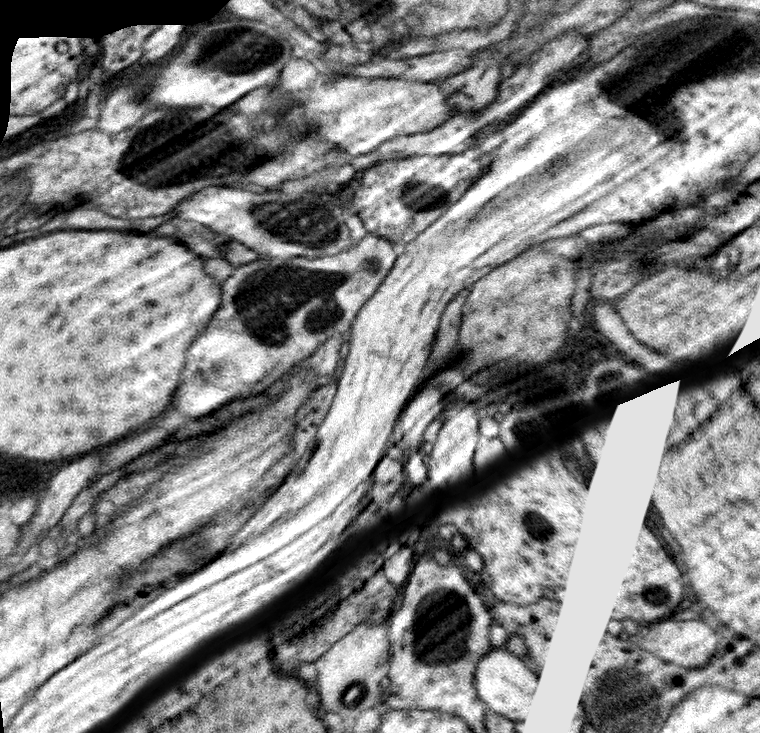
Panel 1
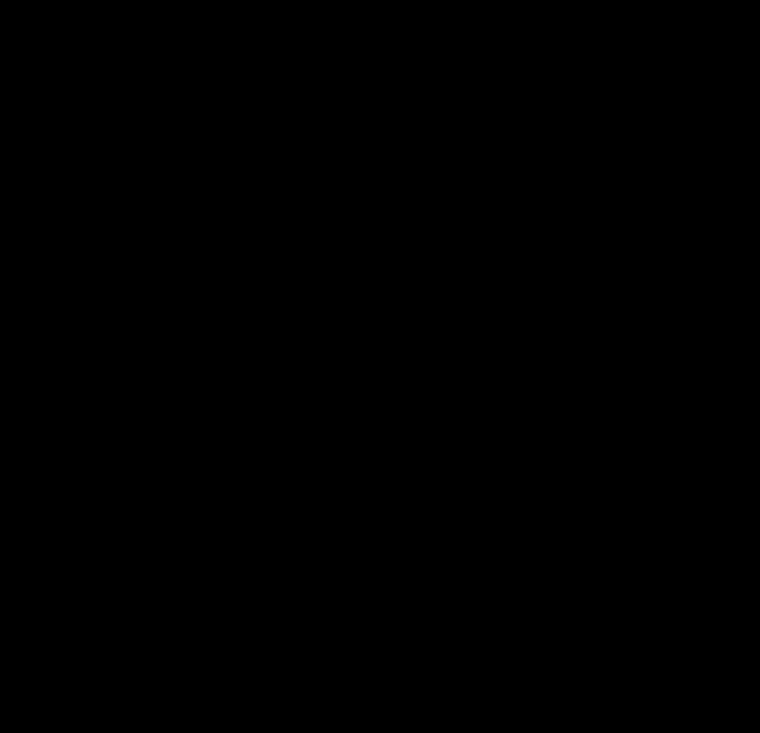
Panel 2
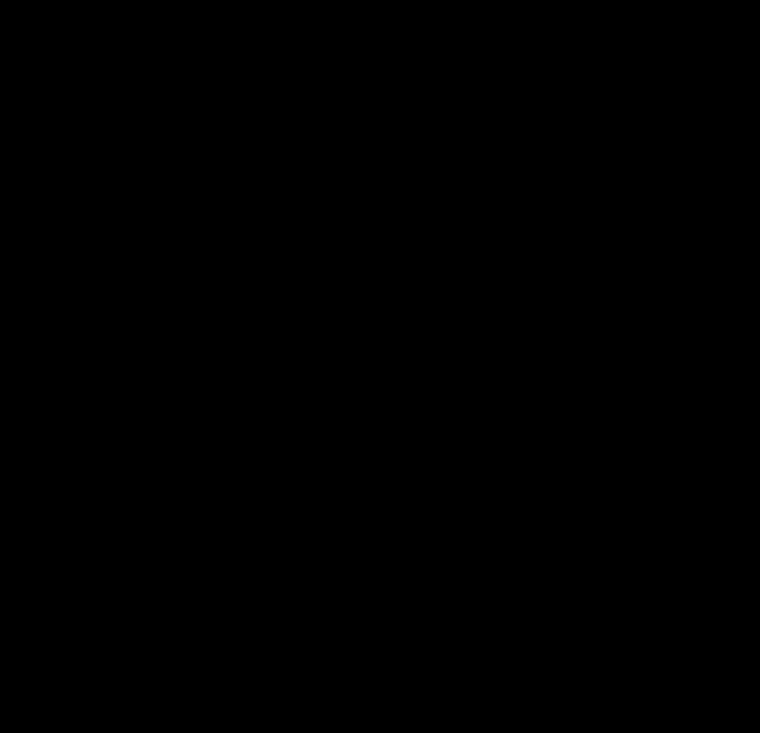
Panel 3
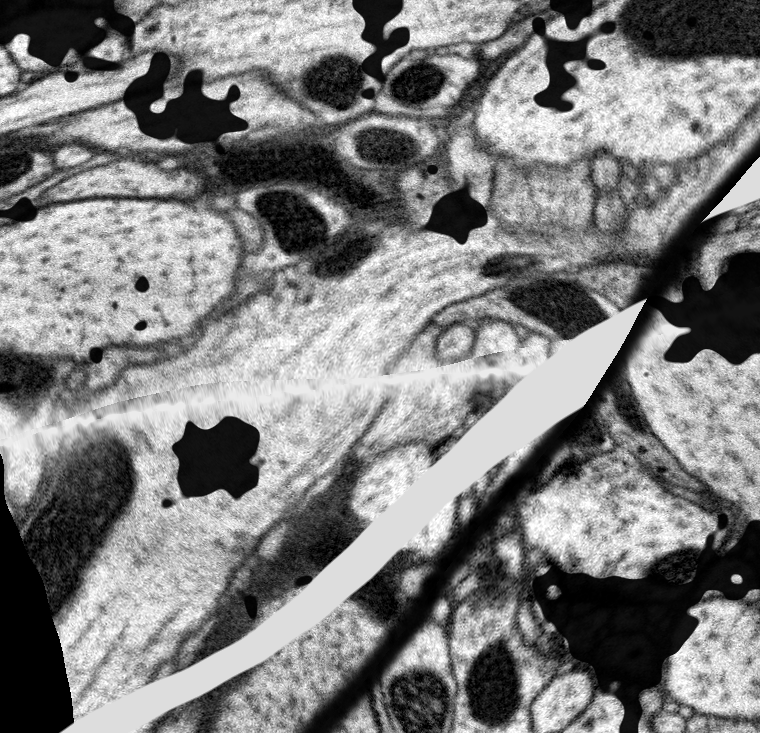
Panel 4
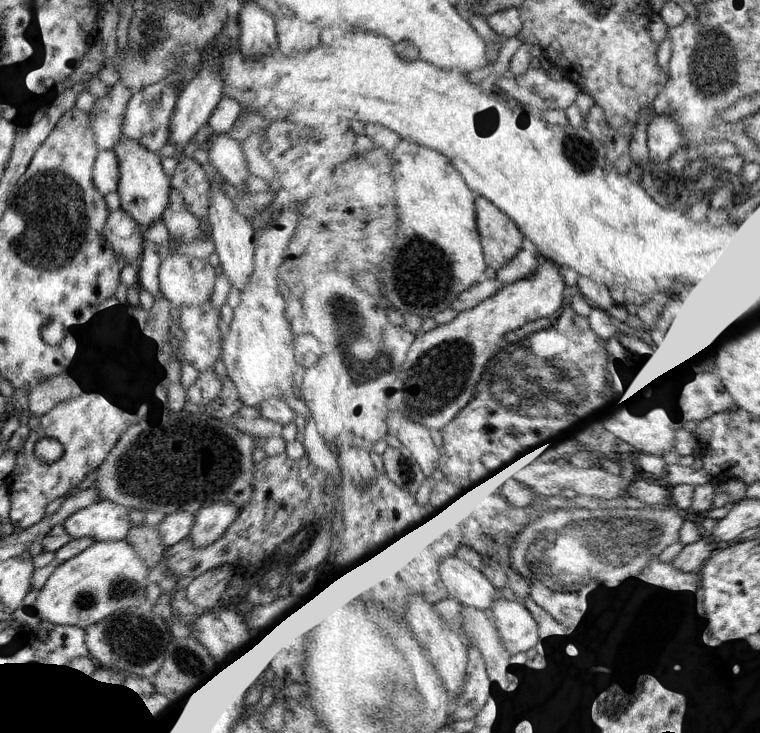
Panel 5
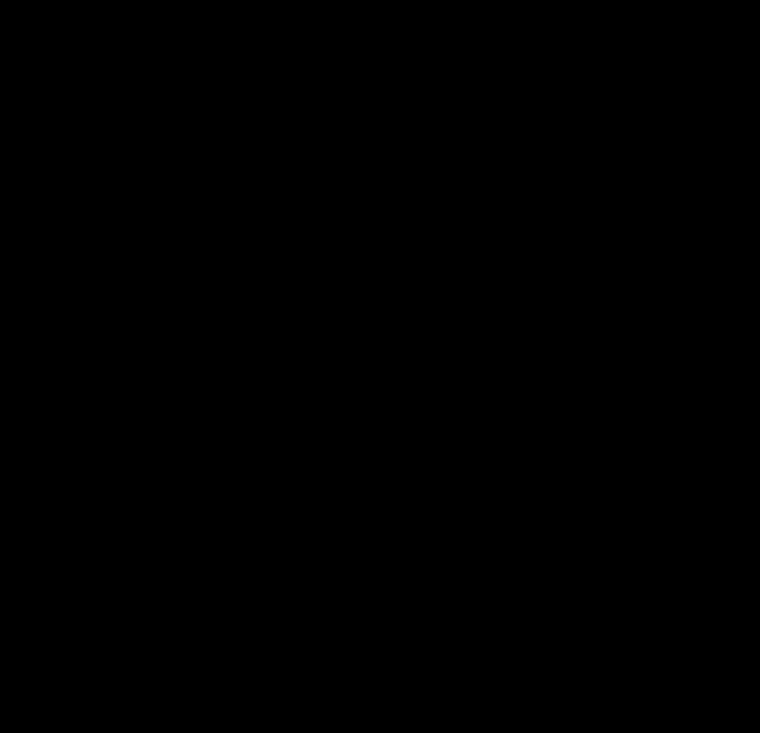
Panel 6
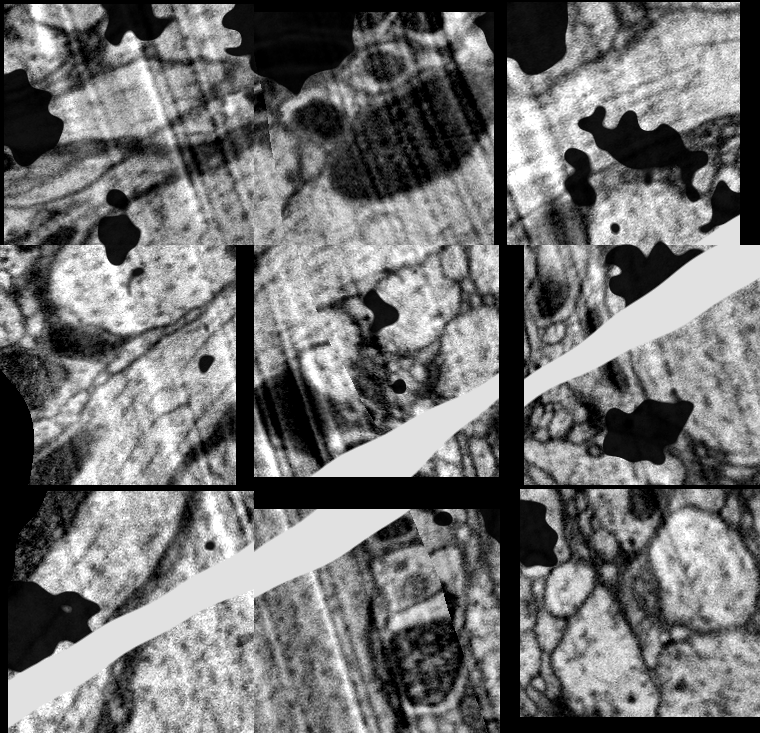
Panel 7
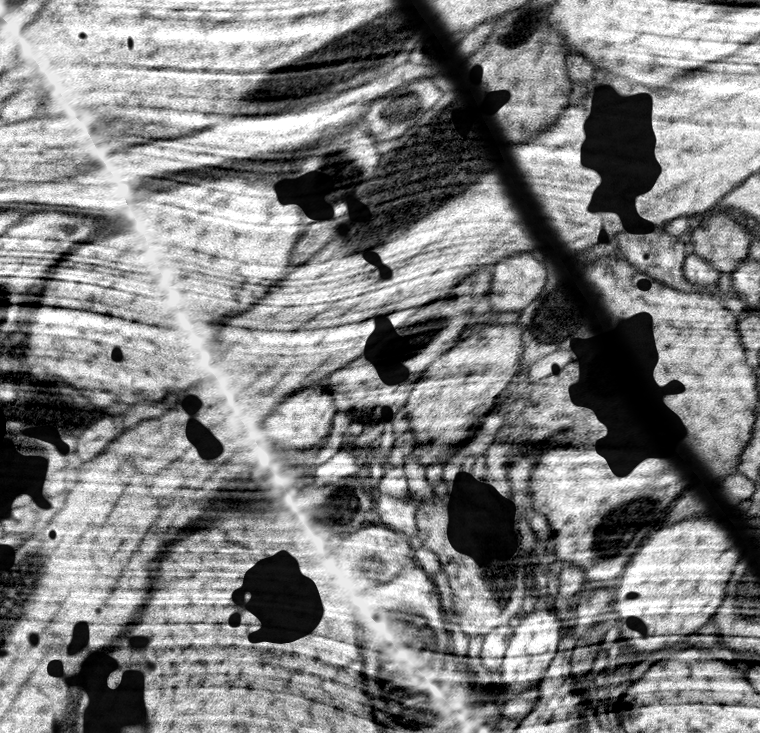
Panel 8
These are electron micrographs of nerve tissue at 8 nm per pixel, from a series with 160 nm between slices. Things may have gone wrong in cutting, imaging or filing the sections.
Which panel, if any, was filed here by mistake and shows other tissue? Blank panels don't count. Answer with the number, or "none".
5

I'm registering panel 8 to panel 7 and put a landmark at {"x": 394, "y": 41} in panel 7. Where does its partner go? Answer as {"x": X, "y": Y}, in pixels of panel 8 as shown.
{"x": 424, "y": 74}

